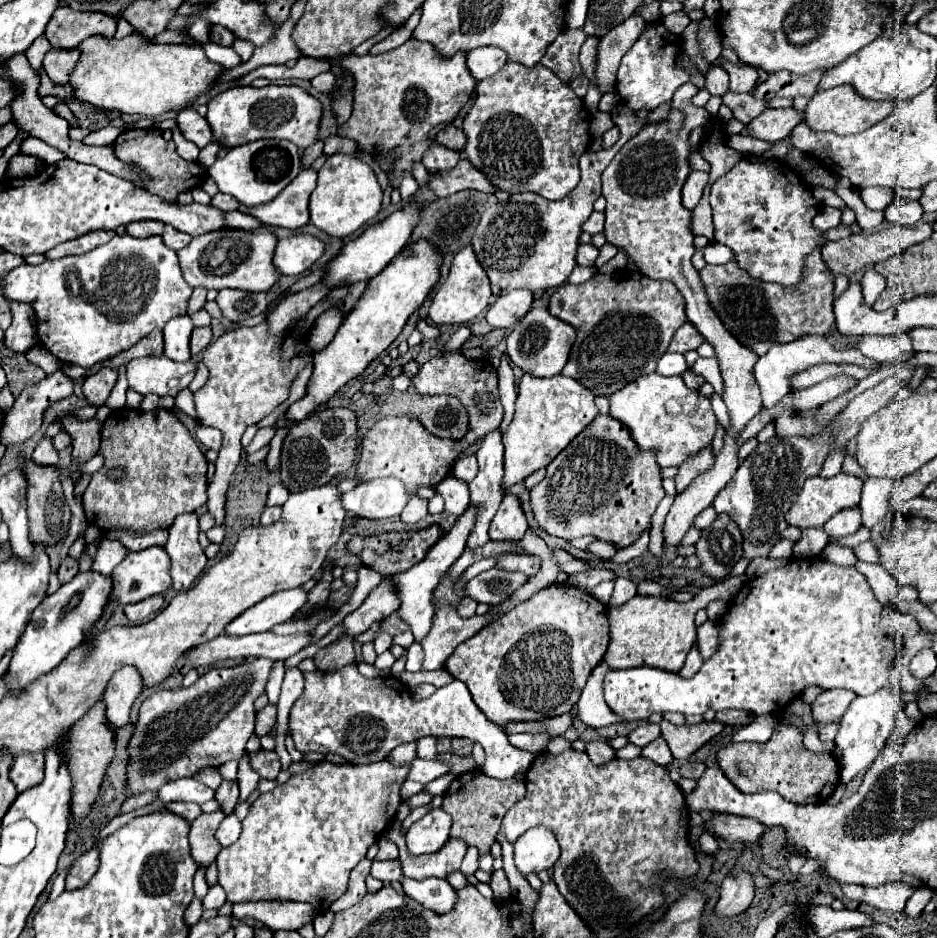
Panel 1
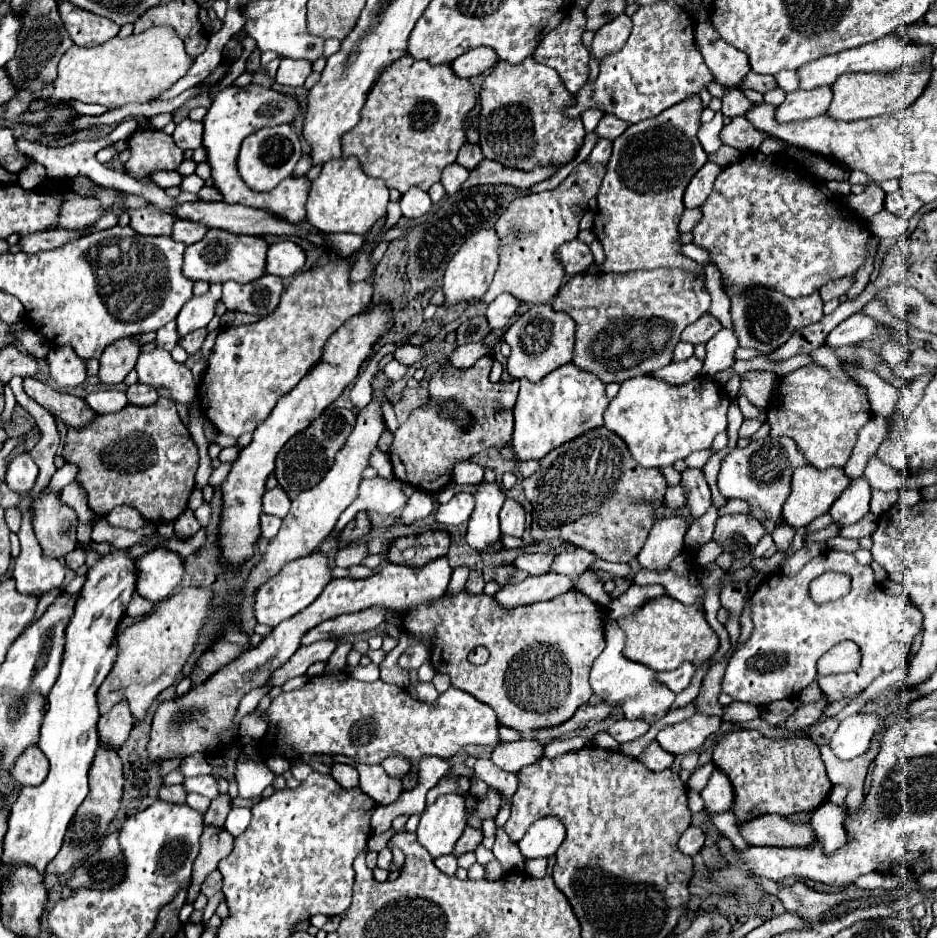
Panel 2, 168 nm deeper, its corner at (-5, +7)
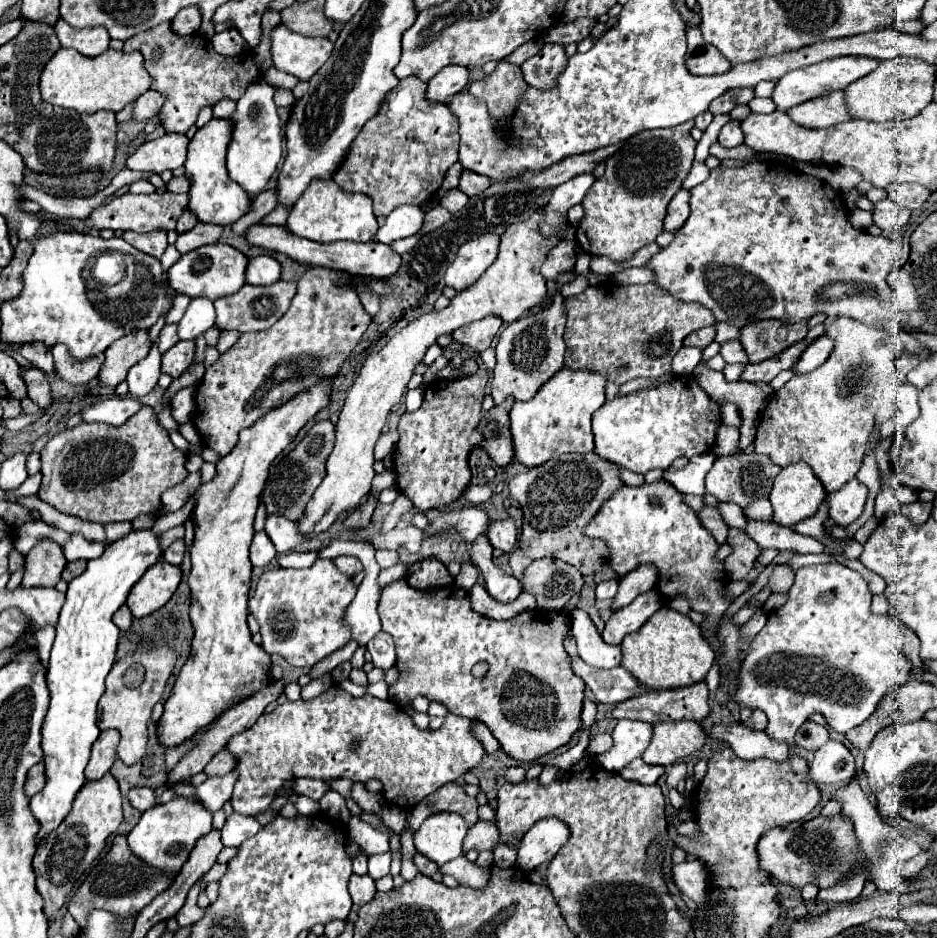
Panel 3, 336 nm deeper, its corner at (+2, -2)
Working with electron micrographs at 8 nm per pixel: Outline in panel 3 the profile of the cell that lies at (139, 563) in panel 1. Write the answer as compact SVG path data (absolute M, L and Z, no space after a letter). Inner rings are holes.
M158 560L154 566L150 566L144 572L144 576L134 584L126 600L134 618L148 616L162 608L176 592L180 580L182 580L180 566L172 566L164 560Z

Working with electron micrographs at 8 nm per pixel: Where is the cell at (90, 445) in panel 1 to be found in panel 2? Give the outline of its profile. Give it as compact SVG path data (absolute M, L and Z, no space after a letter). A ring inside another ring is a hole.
M33 377L23 379L23 389L41 407L45 407L47 411L55 411L59 421L67 427L83 427L83 425L91 423L93 417L97 415L87 407L87 403L83 399L73 397L69 393L59 393L59 391L51 389L49 385L35 381Z

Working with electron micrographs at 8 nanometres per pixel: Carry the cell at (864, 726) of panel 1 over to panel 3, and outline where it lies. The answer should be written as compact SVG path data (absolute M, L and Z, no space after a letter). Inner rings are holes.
M828 740L816 750L814 760L808 764L808 774L816 786L848 782L854 776L854 756L842 742Z

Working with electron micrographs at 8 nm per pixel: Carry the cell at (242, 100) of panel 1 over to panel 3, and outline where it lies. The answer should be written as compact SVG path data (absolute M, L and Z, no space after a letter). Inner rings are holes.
M212 118L206 126L202 126L194 134L188 146L188 158L184 164L186 176L192 184L188 208L202 222L212 222L220 226L234 224L238 218L242 218L252 208L252 198L244 194L240 184L232 182L226 170L226 152L232 142L232 130L234 130L232 118Z

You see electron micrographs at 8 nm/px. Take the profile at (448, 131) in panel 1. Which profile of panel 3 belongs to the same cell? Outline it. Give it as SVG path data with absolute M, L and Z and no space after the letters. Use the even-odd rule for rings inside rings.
M462 170L458 186L466 196L476 196L476 194L480 194L482 190L486 190L490 186L490 178L484 178L484 176L480 176L472 170Z

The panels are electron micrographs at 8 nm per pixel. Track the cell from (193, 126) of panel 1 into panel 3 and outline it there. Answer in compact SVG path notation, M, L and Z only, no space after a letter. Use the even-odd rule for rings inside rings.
M164 134L128 156L126 166L130 170L152 170L158 174L164 170L176 170L186 162L188 142L190 140L184 134Z

